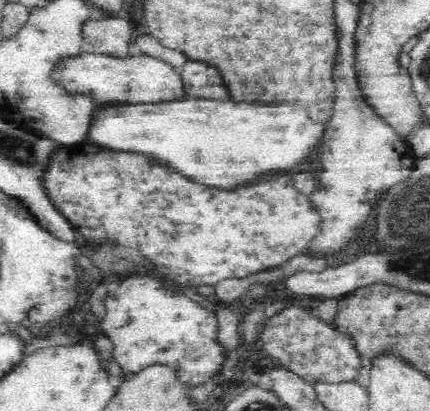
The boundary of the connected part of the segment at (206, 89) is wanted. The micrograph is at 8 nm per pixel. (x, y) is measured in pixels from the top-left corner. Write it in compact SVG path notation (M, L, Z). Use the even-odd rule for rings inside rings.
M189 61L180 78L186 97L207 97L207 99L221 99L221 101L229 99L219 73L213 67L207 67L205 63Z

